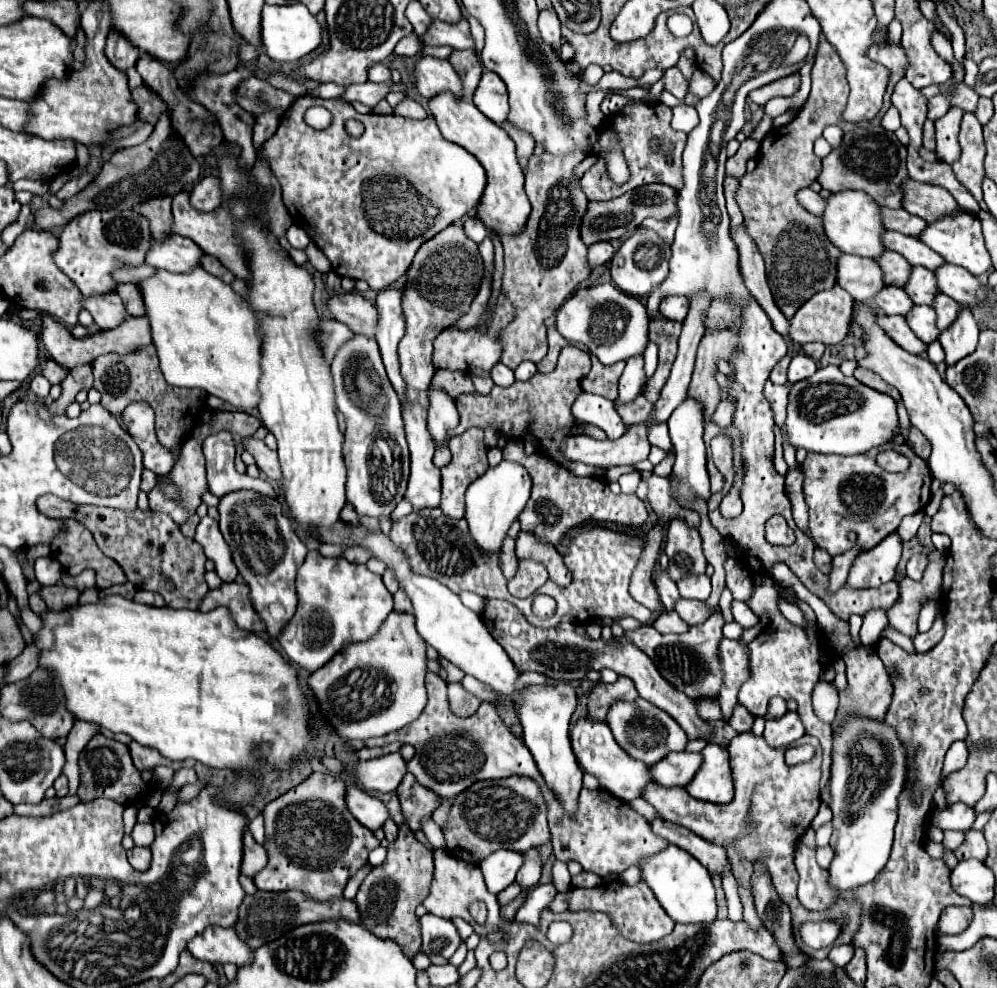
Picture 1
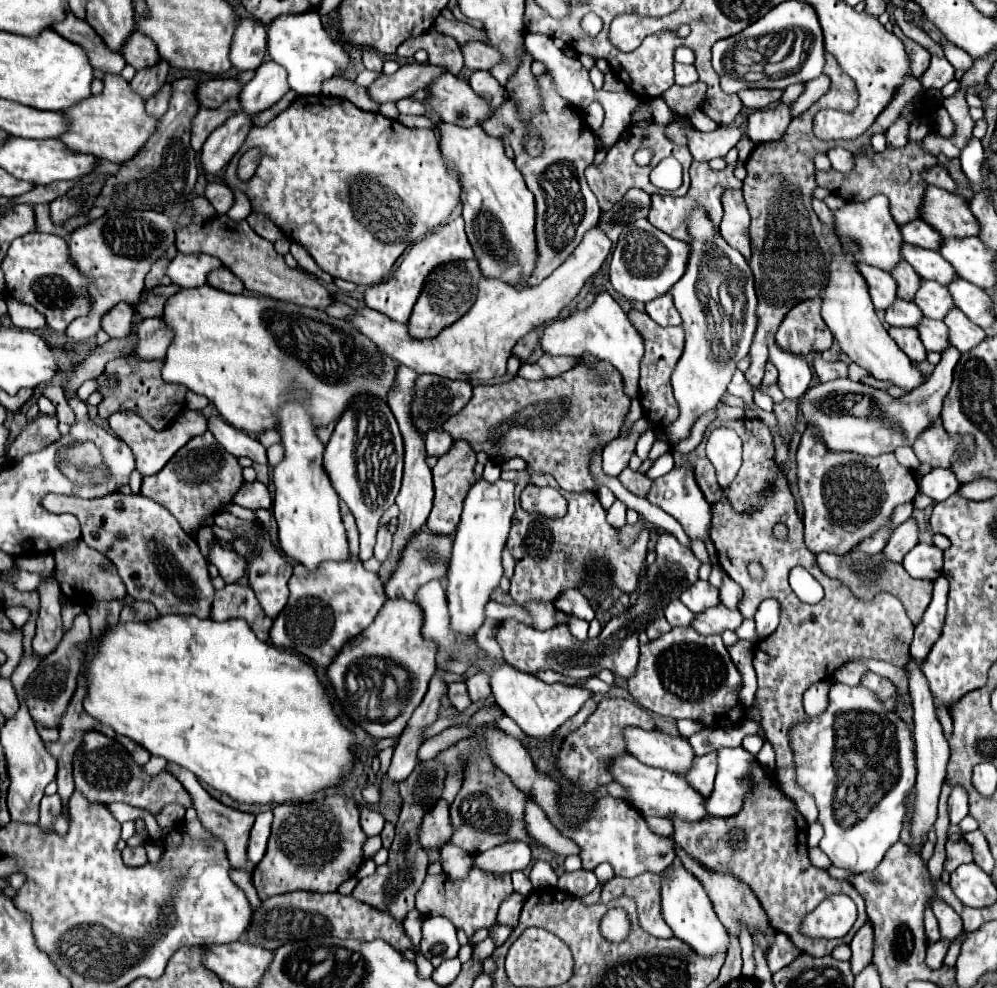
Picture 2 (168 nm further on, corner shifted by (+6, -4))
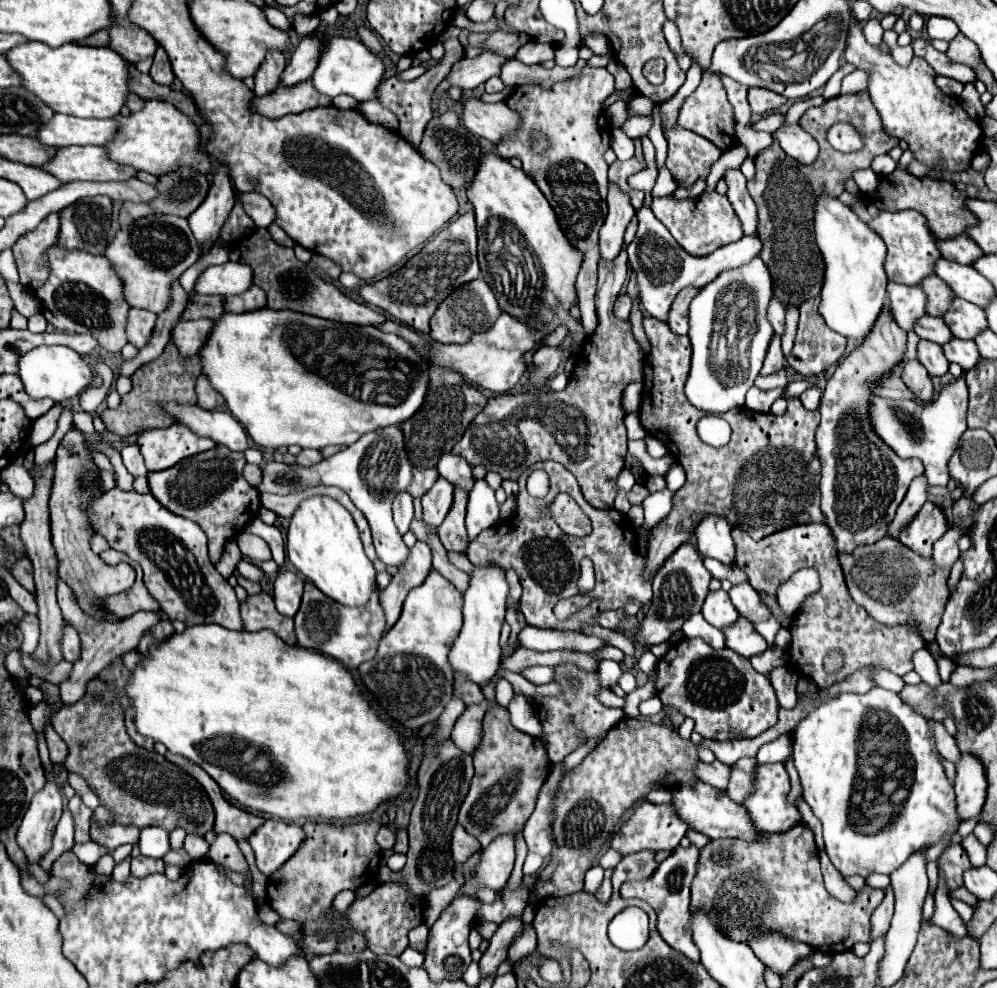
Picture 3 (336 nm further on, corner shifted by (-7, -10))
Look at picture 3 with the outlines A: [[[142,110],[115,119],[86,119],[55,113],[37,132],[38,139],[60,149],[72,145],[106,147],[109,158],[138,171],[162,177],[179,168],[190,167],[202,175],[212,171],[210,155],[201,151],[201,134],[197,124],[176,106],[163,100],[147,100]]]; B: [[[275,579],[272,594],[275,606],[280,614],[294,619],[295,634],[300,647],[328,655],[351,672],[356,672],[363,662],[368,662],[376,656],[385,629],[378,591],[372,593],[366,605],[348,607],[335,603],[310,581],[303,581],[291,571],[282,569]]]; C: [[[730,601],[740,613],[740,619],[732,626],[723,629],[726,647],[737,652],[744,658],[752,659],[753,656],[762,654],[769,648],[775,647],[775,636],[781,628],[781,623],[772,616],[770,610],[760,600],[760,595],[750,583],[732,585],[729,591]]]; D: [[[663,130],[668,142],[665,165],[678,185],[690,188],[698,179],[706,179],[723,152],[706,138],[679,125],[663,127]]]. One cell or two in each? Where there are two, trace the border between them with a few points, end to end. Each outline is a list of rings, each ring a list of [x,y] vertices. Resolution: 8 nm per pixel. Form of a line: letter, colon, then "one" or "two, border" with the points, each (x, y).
A: two, border (115, 118), (119, 127), (111, 142), (104, 146)
B: two, border (305, 581), (300, 604), (293, 617)
C: two, border (740, 617), (745, 617), (769, 646)
D: one

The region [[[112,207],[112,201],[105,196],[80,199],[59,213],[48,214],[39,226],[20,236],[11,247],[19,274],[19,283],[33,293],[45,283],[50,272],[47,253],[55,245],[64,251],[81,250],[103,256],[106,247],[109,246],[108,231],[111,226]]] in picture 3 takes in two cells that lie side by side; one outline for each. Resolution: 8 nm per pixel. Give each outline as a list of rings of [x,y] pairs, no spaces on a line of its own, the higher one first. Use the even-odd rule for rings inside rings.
[[[105,196],[80,199],[59,212],[57,246],[64,251],[81,250],[103,256],[109,246],[112,201]]]
[[[59,213],[48,214],[39,226],[31,232],[25,232],[11,247],[19,283],[33,293],[48,278],[50,268],[47,253],[52,246],[57,245],[59,232]]]

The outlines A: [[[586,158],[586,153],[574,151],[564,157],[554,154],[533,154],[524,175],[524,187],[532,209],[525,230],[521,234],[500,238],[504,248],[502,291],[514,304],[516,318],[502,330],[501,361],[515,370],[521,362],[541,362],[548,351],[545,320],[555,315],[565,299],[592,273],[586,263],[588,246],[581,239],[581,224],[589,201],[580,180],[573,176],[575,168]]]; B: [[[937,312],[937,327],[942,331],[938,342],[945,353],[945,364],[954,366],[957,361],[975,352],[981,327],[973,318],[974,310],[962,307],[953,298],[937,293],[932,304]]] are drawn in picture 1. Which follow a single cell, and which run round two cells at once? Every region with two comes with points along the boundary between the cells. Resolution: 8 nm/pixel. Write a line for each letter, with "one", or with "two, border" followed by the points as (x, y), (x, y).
A: one
B: two, border (964, 307), (956, 320), (942, 331)

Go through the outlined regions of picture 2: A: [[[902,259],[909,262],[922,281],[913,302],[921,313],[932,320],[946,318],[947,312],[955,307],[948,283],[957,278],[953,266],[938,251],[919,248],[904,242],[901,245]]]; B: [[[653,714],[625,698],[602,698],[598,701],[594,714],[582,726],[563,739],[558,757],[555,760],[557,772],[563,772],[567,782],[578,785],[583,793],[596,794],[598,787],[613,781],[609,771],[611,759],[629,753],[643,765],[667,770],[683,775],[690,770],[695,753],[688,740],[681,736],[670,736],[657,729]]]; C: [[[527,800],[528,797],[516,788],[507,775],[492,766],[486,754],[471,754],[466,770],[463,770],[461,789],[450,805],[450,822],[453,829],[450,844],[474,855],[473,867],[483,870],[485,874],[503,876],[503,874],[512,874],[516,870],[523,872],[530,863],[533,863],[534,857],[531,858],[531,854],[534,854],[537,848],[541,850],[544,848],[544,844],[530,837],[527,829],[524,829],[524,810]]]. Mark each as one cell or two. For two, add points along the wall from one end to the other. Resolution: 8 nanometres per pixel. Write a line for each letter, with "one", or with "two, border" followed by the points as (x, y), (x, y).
A: two, border (922, 279), (933, 279), (946, 286)
B: two, border (656, 729), (651, 730), (636, 725), (625, 725), (621, 729), (621, 736), (626, 752)
C: two, border (533, 851), (524, 841), (516, 840), (500, 843), (474, 855)

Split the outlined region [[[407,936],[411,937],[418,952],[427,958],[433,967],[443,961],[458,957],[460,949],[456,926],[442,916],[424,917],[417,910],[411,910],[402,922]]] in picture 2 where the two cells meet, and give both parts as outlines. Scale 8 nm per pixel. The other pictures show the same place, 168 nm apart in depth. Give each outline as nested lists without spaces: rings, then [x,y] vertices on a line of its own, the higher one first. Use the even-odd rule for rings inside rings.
[[[411,910],[407,913],[407,917],[403,919],[402,926],[407,933],[407,936],[411,937],[414,945],[419,946],[420,939],[422,938],[422,922],[425,917],[419,914],[417,910]]]
[[[442,916],[426,917],[422,922],[422,938],[418,952],[427,958],[433,967],[443,961],[458,957],[460,949],[456,926]]]

